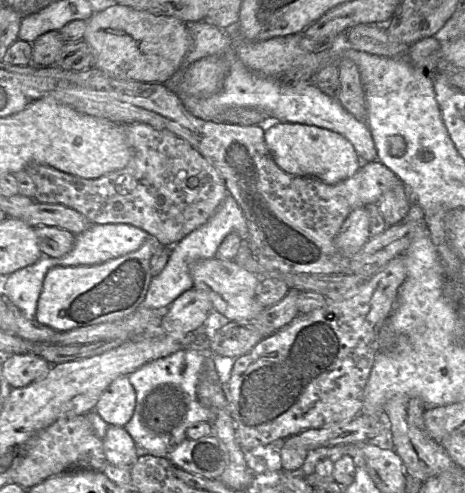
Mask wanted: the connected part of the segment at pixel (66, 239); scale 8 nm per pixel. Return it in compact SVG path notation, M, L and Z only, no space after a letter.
M37 226L35 235L43 256L60 258L74 247L76 236L71 232L50 226Z

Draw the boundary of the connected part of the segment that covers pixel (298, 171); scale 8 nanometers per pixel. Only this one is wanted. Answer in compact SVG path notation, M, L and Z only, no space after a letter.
M278 121L267 123L264 140L276 164L286 173L313 177L326 184L337 184L360 168L363 161L343 135L317 126Z

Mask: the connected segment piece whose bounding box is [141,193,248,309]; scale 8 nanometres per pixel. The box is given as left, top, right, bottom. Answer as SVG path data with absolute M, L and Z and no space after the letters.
M228 193L218 210L204 225L170 247L168 263L161 273L153 277L141 306L151 309L167 309L177 297L192 289L194 282L190 273L190 265L197 260L216 257L218 248L230 233L237 233L243 241L248 241L248 226L244 213L235 198Z

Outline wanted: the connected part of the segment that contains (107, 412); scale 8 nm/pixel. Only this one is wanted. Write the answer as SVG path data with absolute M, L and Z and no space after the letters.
M123 375L107 387L94 409L109 426L124 427L133 416L135 405L135 389L129 376Z

